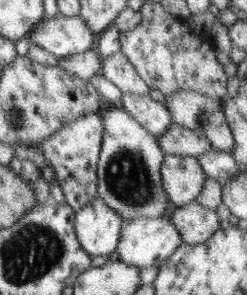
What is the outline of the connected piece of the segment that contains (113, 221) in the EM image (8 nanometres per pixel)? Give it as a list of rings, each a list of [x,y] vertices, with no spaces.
[[[101,198],[92,199],[85,207],[76,210],[74,217],[74,230],[80,246],[91,257],[97,255],[108,255],[116,251],[120,231],[123,228],[123,218],[117,211],[113,211]]]

